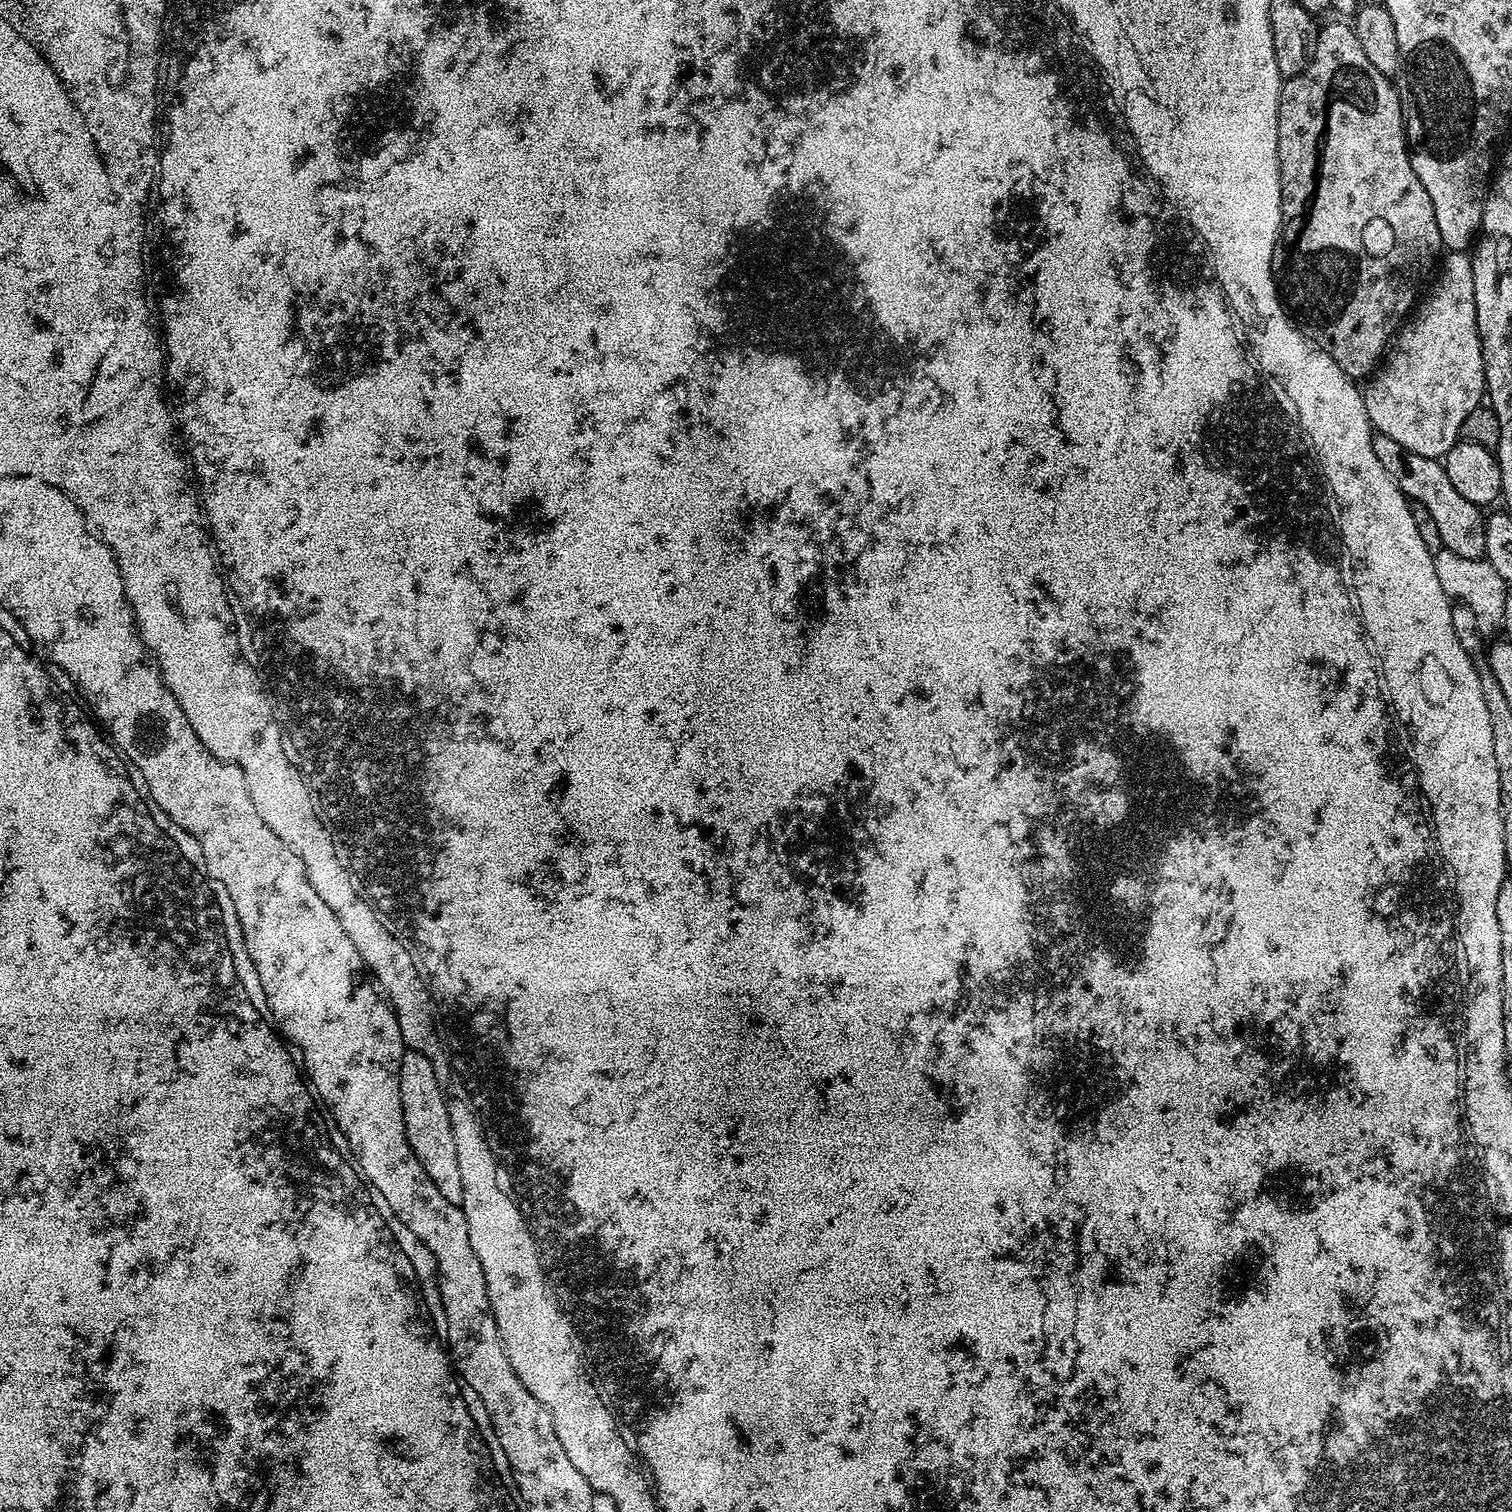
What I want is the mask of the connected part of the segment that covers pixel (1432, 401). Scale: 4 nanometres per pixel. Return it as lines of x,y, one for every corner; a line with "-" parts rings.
1448,252
1443,260
1432,293
1419,301
1416,317
1414,312
1399,329
1378,371
1367,381
1368,389
1362,392
1373,429
1426,458
1442,458
1456,445
1466,414
1481,407
1486,396
1472,258
1468,252

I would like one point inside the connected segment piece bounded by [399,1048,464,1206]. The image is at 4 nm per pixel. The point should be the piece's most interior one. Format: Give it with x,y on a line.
425,1110

